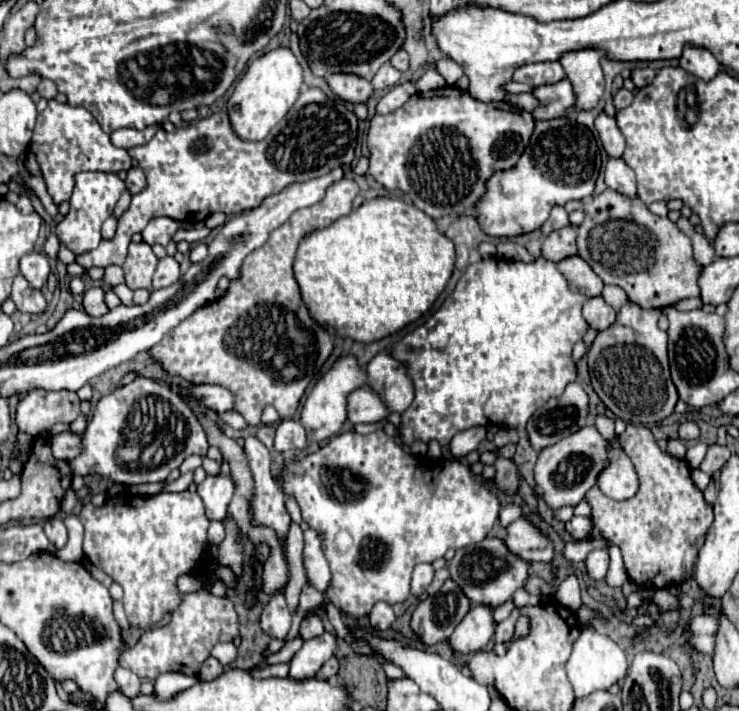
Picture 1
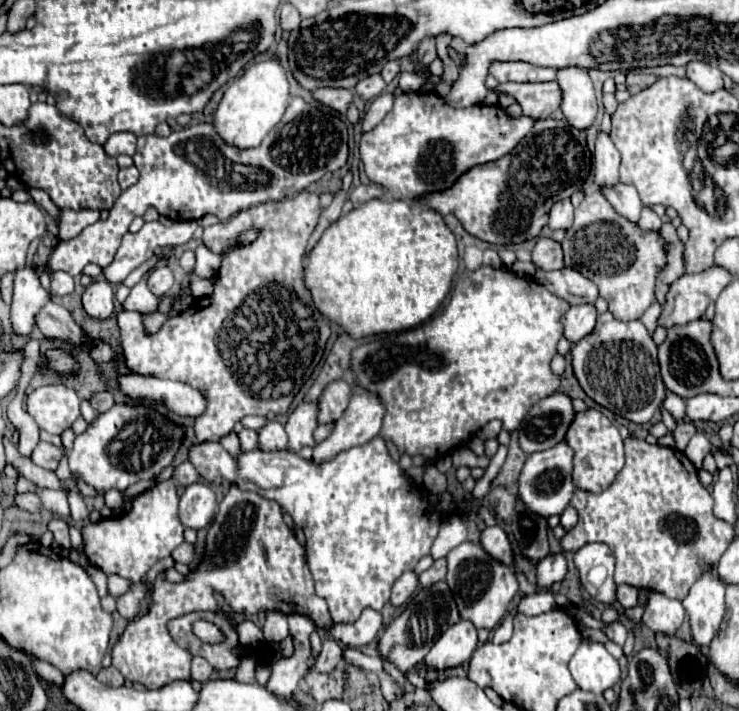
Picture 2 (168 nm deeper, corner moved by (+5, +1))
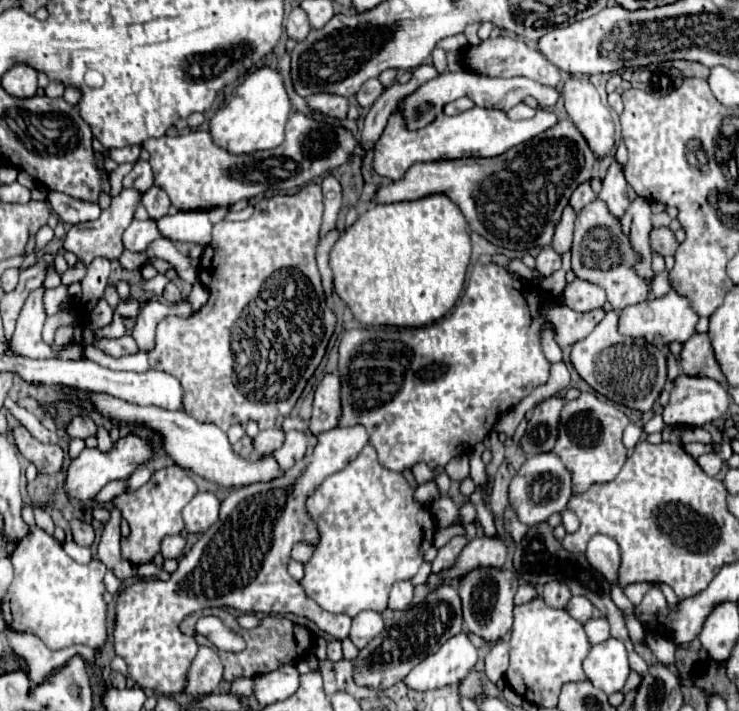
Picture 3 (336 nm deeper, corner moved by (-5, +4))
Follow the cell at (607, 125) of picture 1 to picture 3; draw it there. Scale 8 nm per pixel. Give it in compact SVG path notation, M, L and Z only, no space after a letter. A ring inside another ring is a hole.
M613 159L613 163L607 169L607 175L603 179L603 189L599 193L599 199L603 199L611 213L615 217L621 217L629 205L629 197L627 197L627 181L625 181L625 171L623 165L617 163L617 159Z

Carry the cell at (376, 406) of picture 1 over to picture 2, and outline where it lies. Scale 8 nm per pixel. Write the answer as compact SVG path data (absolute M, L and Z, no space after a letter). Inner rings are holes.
M335 380L335 382L327 384L317 400L319 424L327 424L327 422L337 420L345 412L349 398L351 398L351 386L345 380Z

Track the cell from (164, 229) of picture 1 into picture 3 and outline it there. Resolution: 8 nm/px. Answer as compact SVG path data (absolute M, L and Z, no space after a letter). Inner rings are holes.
M151 187L147 193L143 193L141 203L147 209L147 213L149 213L151 219L165 217L167 211L169 211L169 207L171 207L169 197L167 197L167 193L161 187Z

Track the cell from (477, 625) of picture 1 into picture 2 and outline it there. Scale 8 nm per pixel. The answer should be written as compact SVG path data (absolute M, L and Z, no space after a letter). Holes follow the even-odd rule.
M459 620L451 626L425 656L425 668L443 672L447 668L463 666L477 648L477 630L471 622Z

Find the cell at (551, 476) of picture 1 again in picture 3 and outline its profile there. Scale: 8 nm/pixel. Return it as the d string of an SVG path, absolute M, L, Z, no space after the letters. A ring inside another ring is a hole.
M543 453L543 455L533 455L529 457L519 473L513 477L509 485L509 503L517 511L519 519L527 525L535 525L541 521L547 521L553 513L561 513L569 499L573 495L573 483L571 483L571 473L555 453Z

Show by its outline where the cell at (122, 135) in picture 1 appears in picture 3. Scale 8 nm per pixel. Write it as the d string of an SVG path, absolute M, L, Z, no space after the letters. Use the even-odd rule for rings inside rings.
M131 145L131 147L119 147L119 149L111 149L109 155L115 163L133 163L139 159L141 147L139 145Z

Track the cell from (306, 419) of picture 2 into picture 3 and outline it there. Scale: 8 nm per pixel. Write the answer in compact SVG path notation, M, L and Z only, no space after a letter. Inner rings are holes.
M289 431L283 447L277 449L277 451L273 453L273 457L277 459L279 467L287 471L287 469L291 469L299 459L305 457L307 447L309 447L309 437L307 437L307 433L303 433L303 431Z

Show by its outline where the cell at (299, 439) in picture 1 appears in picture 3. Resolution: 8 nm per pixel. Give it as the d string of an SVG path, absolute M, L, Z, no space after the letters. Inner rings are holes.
M273 427L273 429L259 431L259 435L253 439L253 443L259 453L273 453L283 445L283 439L285 439L285 433L281 429Z

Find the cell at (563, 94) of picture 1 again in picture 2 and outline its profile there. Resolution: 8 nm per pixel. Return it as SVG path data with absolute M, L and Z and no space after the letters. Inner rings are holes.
M505 82L497 88L487 90L487 96L481 104L495 106L499 104L499 94L513 96L525 116L531 116L535 120L549 118L551 112L555 112L561 104L561 88L557 82L543 82L543 84L517 84L517 82Z

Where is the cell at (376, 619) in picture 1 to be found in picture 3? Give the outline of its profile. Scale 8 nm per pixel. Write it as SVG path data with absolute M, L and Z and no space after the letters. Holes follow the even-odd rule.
M361 611L357 617L353 617L349 639L357 649L363 649L373 637L377 637L385 629L383 617L377 611Z

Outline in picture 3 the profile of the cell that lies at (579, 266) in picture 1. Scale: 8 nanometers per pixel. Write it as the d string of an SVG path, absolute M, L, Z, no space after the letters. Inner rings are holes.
M575 279L575 281L565 285L563 301L565 301L567 307L571 307L575 311L591 311L591 309L603 307L605 291L595 283Z

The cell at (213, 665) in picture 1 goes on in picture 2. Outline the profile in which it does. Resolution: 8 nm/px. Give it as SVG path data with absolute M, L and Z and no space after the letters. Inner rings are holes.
M195 656L193 662L191 662L191 680L197 680L197 682L207 682L213 674L213 666L209 666L209 662L201 656Z

